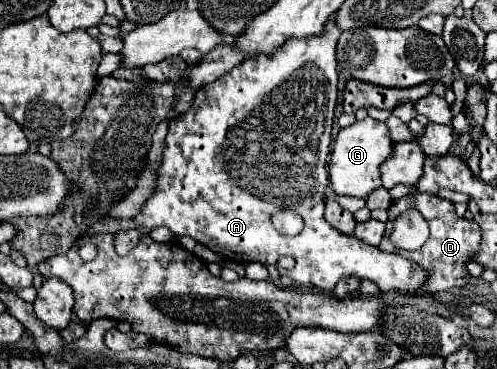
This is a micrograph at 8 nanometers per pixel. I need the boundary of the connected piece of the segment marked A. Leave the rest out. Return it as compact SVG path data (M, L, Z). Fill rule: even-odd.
M333 16L325 28L321 38L291 40L269 58L253 58L231 68L217 82L199 88L187 112L169 118L163 156L155 170L155 190L133 216L133 222L137 230L165 226L175 236L189 236L225 260L239 264L259 262L263 266L277 266L281 256L291 256L295 266L291 270L281 268L279 274L289 276L297 284L315 286L325 294L331 294L339 280L355 276L357 280L371 280L383 294L427 296L425 286L429 272L425 268L395 252L383 252L377 246L361 242L359 238L353 238L353 234L341 234L323 216L329 186L327 164L331 154L331 124L337 104L335 44L339 30ZM281 208L291 208L303 218L303 230L293 238L283 236L271 224L273 214Z

